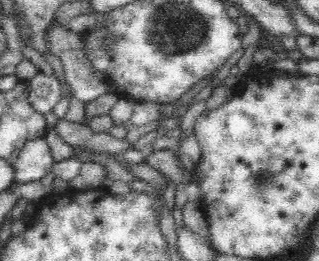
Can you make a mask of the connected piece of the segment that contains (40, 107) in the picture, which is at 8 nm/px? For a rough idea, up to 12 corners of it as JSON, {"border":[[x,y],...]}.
{"border":[[39,72],[26,81],[32,108],[52,112],[62,94],[54,75]]}

